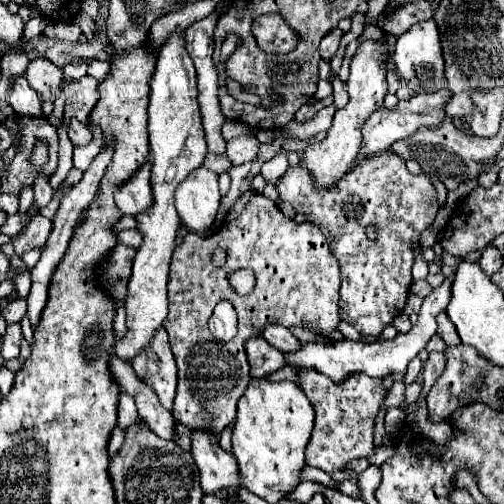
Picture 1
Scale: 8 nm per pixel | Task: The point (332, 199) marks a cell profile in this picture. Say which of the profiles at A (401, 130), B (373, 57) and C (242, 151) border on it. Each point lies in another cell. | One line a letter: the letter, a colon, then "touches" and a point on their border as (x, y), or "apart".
A: touches (375, 153)
B: touches (314, 176)
C: apart

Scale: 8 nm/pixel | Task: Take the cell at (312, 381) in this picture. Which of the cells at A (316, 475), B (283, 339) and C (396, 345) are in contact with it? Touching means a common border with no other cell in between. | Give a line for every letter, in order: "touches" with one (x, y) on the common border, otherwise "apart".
A: touches (317, 468)
B: apart
C: touches (344, 378)

